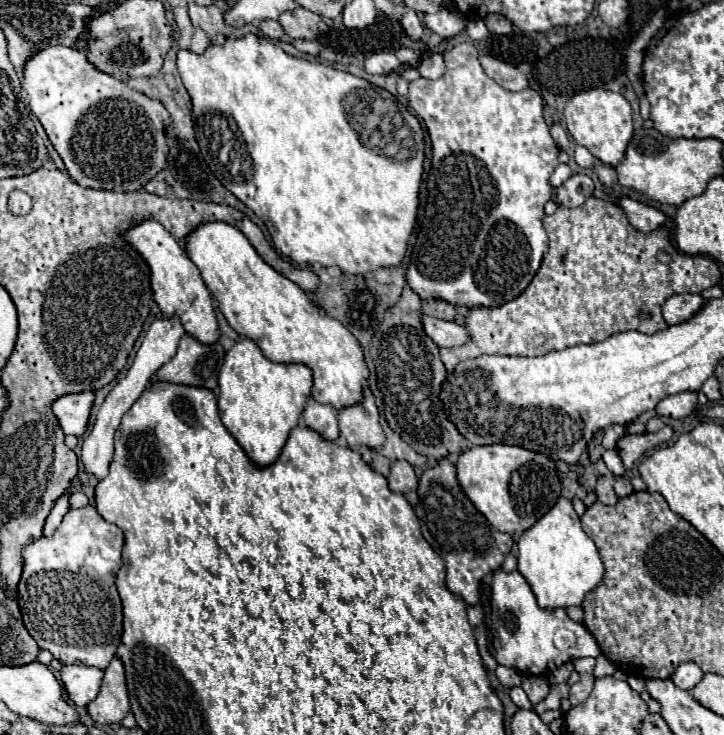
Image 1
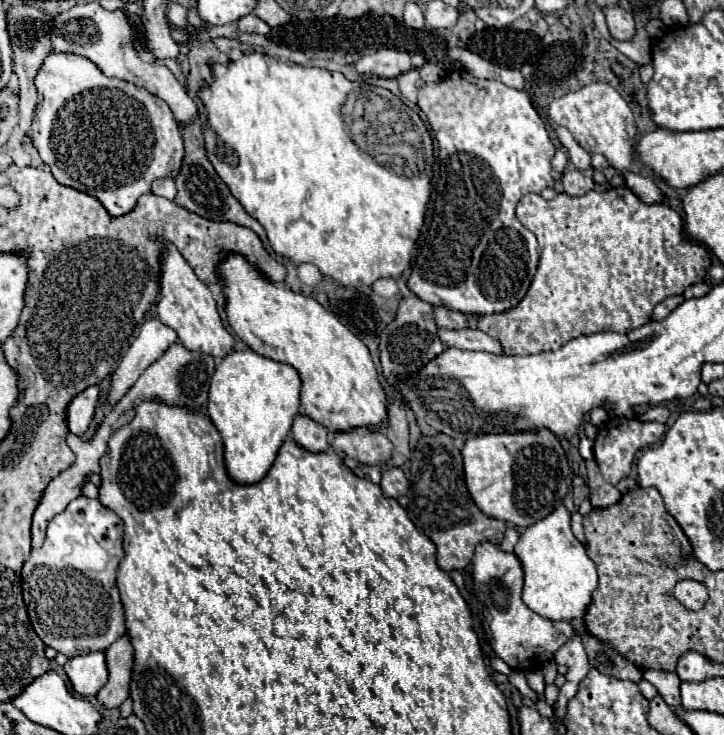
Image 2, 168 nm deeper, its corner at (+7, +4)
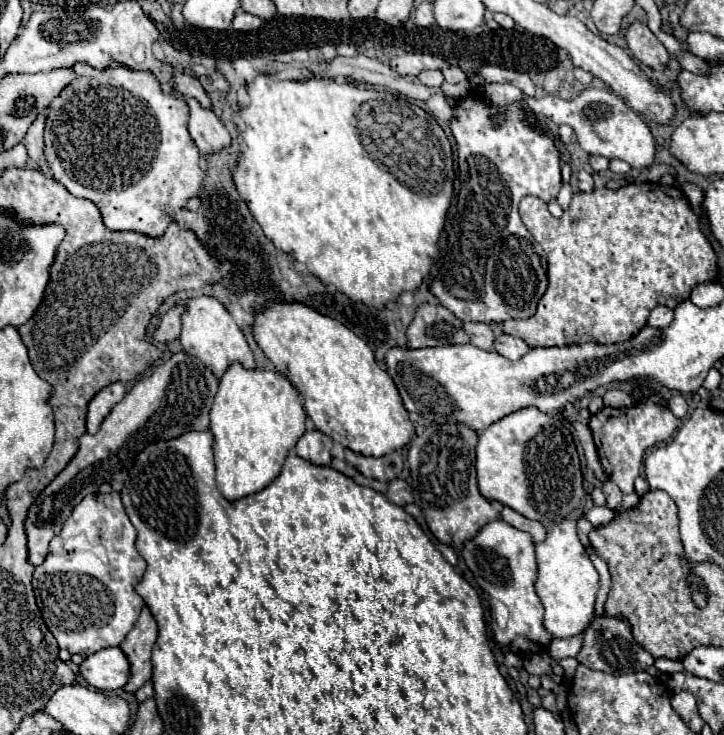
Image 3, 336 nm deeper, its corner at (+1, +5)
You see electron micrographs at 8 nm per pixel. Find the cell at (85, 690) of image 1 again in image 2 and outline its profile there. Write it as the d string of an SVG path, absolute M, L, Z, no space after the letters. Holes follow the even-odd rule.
M103 652L69 658L63 668L71 680L73 690L79 696L95 696L99 688L107 682L107 666Z

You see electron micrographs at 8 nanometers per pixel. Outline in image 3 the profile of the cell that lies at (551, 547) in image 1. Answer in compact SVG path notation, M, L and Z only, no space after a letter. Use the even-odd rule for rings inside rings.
M563 521L555 525L553 531L547 533L547 539L535 545L535 553L539 565L539 577L535 589L545 607L543 627L555 639L575 637L577 633L583 633L587 625L593 621L595 597L599 591L599 573L593 567L589 555L585 553L585 547L577 537L575 521Z

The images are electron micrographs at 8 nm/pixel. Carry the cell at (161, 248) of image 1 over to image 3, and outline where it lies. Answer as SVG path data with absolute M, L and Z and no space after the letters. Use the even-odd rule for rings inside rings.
M203 295L197 299L185 299L179 303L187 305L187 311L183 313L183 329L181 329L181 337L179 337L181 345L189 355L197 357L209 371L213 371L213 375L217 379L223 377L223 373L227 371L227 367L231 363L241 363L245 369L257 367L255 359L253 359L253 351L249 349L245 335L237 327L237 323L229 315L229 311L217 299Z

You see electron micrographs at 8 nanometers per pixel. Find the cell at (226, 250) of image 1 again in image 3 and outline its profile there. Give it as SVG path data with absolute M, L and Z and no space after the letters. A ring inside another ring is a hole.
M275 303L269 309L255 313L253 335L259 347L263 349L263 353L267 355L267 359L275 365L275 369L281 375L285 375L293 383L293 387L299 391L299 395L303 397L305 411L313 419L315 427L321 433L329 435L333 441L361 455L383 457L405 447L415 435L413 423L409 419L407 409L403 407L401 395L393 379L389 377L385 369L381 369L375 363L375 355L371 347L343 323L331 317L325 317L307 305Z

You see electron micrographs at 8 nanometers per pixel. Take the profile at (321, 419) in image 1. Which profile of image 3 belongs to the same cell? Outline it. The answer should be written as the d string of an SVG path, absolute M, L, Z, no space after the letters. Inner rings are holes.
M305 431L305 435L297 441L295 453L309 463L329 465L331 461L331 439L321 431Z

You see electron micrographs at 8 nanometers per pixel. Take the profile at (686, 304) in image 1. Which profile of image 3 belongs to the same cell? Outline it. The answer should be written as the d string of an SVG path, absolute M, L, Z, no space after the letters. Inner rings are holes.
M655 307L647 319L647 325L653 329L663 329L673 321L673 309L669 307Z

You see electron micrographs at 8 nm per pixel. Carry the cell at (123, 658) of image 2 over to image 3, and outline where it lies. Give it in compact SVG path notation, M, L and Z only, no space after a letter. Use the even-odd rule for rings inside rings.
M145 607L135 623L135 627L127 633L125 641L121 643L123 653L129 657L131 663L131 677L123 687L129 693L135 693L149 677L151 677L151 649L157 639L157 621L149 607Z

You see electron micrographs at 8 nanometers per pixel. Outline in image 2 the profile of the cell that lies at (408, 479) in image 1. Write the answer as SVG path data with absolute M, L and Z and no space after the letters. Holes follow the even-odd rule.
M383 466L381 488L383 488L385 496L399 498L401 494L407 494L409 482L407 482L407 478L405 478L405 474L403 474L401 468L397 468L397 466Z

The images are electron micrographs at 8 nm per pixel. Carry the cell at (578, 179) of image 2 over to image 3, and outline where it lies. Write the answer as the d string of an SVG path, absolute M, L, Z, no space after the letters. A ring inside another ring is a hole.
M579 171L577 173L577 187L583 193L591 193L593 191L593 177L587 171Z

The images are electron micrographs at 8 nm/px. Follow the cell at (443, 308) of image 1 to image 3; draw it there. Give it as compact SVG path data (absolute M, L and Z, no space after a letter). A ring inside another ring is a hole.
M465 323L463 325L467 335L471 337L471 345L485 349L485 351L495 351L493 341L495 341L495 333L491 331L491 327L487 323Z

